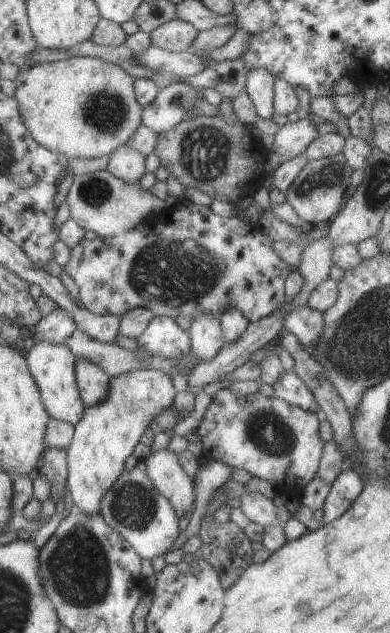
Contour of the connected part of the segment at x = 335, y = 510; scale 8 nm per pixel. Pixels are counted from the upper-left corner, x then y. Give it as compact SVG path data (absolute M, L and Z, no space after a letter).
M345 467L332 484L330 493L324 503L324 523L332 523L338 519L356 501L364 489L362 477L354 469Z

